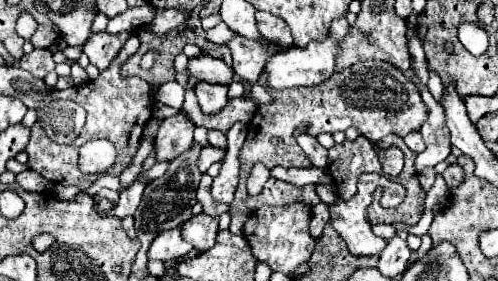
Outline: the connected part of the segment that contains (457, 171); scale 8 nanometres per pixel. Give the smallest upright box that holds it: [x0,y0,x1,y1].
[443,163,463,187]

